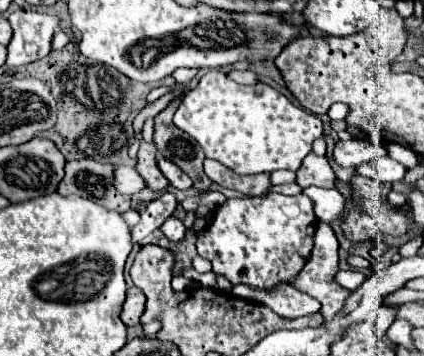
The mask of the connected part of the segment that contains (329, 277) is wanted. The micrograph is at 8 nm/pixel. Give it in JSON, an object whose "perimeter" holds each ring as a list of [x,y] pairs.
{"perimeter":[[[320,222],[318,224],[318,228],[316,228],[316,236],[314,236],[314,250],[312,250],[312,258],[304,264],[304,268],[302,268],[302,272],[298,274],[298,278],[294,280],[294,288],[296,290],[300,290],[300,292],[304,292],[304,294],[308,294],[308,296],[312,296],[312,298],[316,298],[316,300],[320,300],[322,302],[322,314],[324,314],[324,320],[326,322],[330,322],[336,314],[338,314],[338,310],[344,306],[344,300],[348,298],[348,290],[346,288],[342,288],[340,284],[336,284],[336,272],[338,272],[338,240],[336,240],[336,234],[332,232],[332,228],[328,226],[328,224],[324,224],[324,222]]]}

